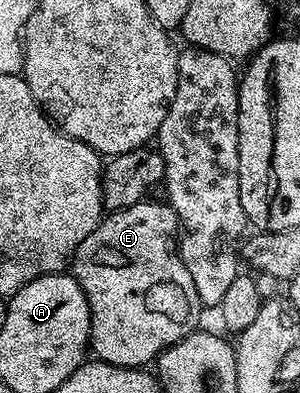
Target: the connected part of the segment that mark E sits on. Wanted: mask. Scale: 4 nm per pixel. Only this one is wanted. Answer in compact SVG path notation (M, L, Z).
M150 201L107 213L97 228L84 236L72 259L74 279L80 284L90 309L89 349L97 361L113 366L149 367L172 344L195 333L204 313L196 284L179 254L180 227L176 212L165 201Z

